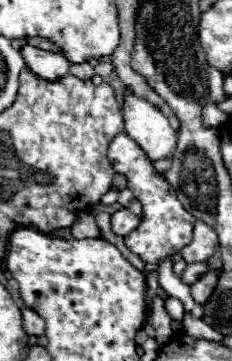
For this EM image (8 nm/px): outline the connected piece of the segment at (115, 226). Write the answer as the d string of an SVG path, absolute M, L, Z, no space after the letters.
M122 208L122 210L112 214L112 232L122 236L122 238L126 238L138 226L140 226L140 218L134 216L128 208Z

